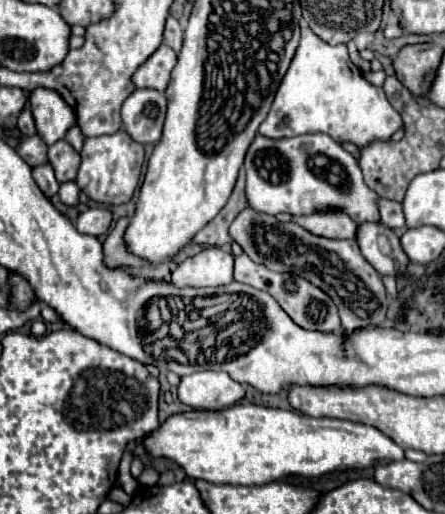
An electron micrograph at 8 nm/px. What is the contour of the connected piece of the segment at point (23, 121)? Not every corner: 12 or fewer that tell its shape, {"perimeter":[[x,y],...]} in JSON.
{"perimeter":[[30,109],[18,117],[18,129],[24,135],[34,135],[34,119]]}

